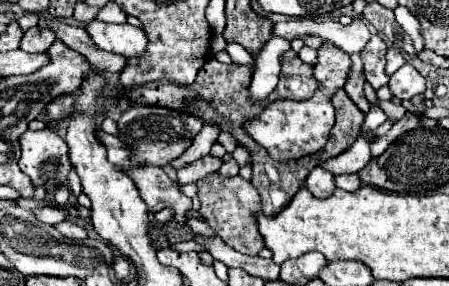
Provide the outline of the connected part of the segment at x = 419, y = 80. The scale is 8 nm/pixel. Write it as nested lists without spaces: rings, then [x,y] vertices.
[[[405,63],[401,69],[397,69],[391,75],[389,89],[397,99],[405,101],[405,99],[421,95],[425,91],[425,79],[419,75],[419,71],[415,67]]]

